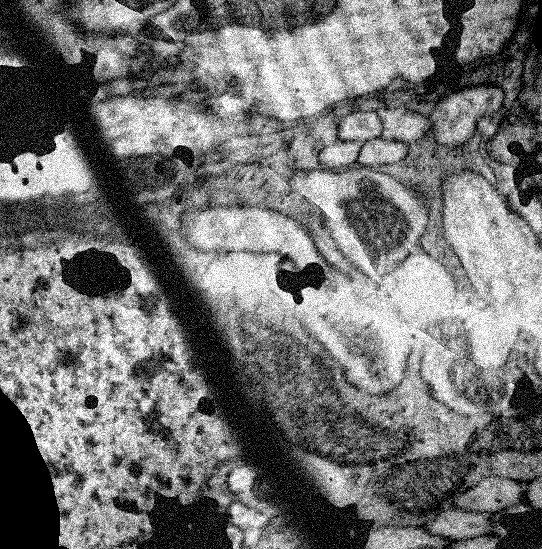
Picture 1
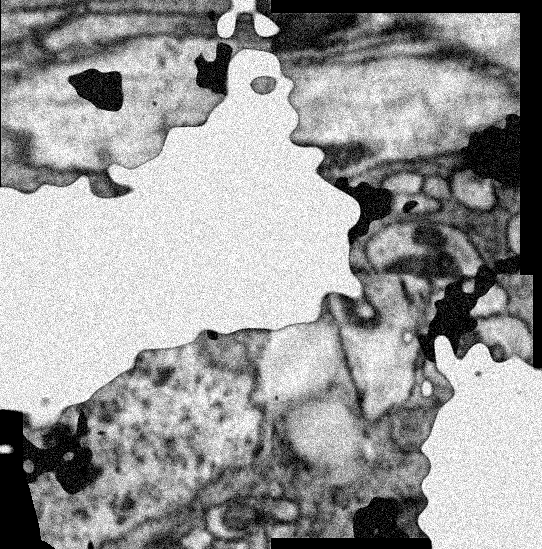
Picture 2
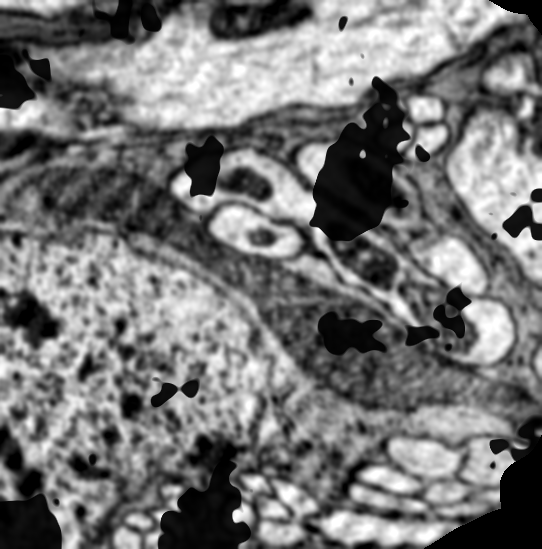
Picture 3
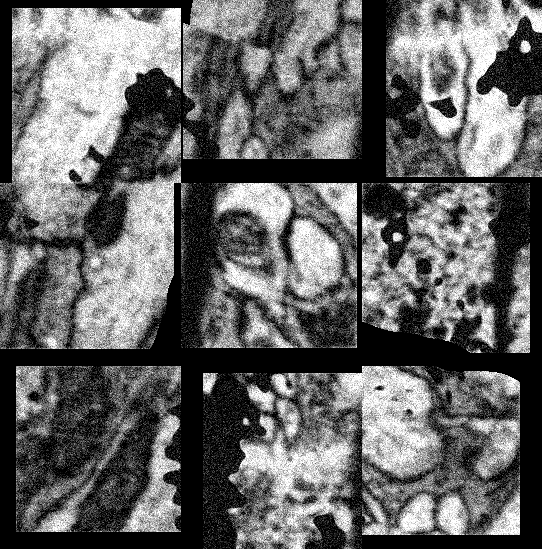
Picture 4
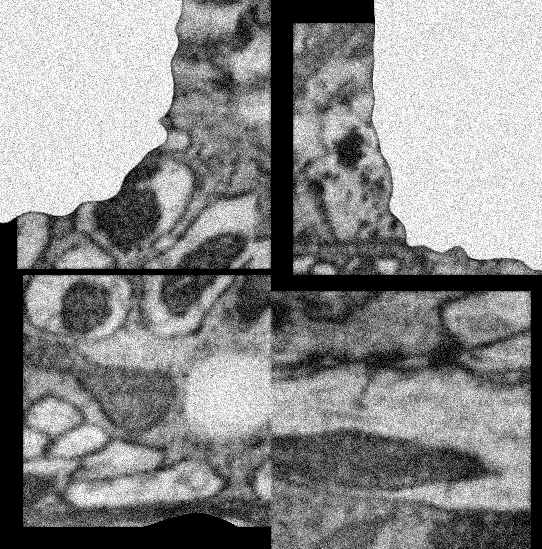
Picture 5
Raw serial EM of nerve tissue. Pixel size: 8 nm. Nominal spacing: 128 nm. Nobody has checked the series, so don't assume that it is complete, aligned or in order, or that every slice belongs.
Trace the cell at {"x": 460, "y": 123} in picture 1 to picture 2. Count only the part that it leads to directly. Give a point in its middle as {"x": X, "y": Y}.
{"x": 473, "y": 187}

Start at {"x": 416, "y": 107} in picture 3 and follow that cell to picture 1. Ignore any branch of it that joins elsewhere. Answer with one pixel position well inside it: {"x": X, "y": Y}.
{"x": 400, "y": 125}

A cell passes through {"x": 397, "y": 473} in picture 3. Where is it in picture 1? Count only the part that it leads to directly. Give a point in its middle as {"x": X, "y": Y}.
{"x": 459, "y": 525}

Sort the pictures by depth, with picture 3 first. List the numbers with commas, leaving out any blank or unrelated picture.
3, 4, 1, 5, 2

